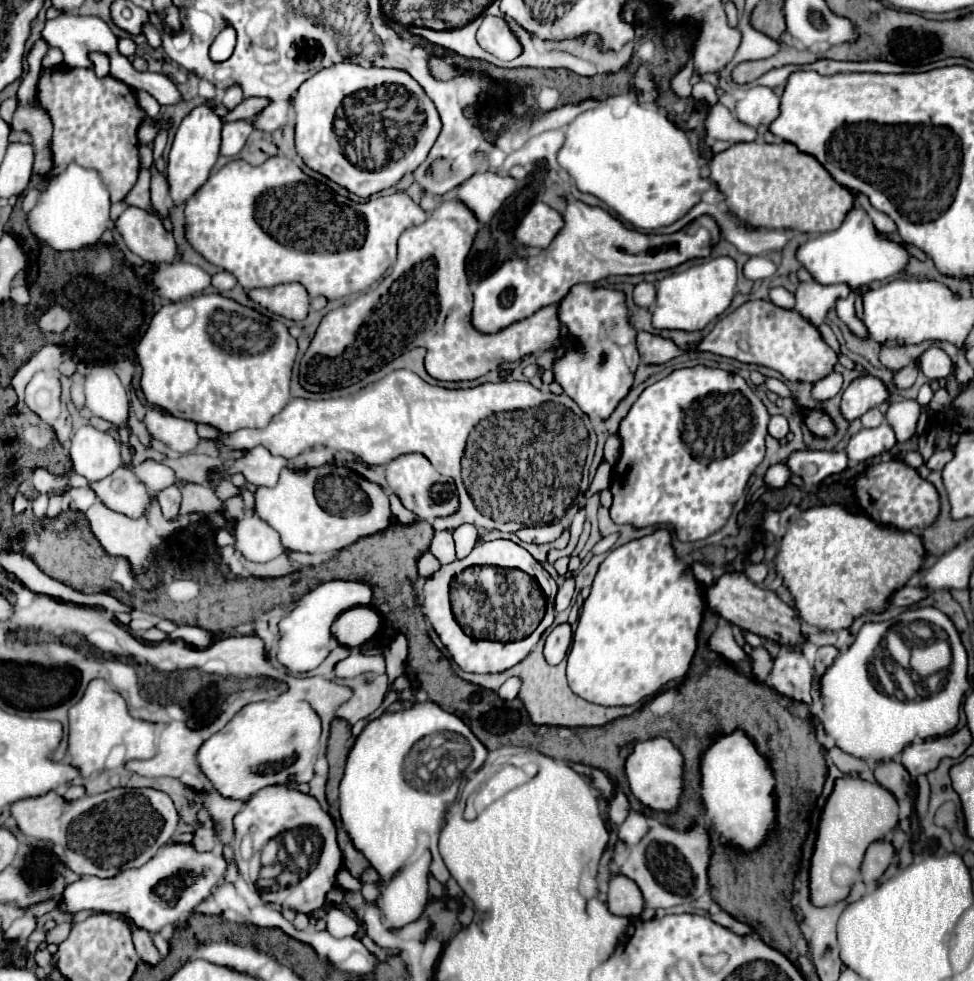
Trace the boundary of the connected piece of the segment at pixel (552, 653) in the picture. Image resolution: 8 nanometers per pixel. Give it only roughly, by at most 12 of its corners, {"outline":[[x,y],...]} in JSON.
{"outline":[[569,624],[555,626],[545,640],[545,660],[559,664],[571,642]]}

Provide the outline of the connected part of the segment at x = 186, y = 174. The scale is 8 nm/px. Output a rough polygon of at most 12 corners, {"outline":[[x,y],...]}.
{"outline":[[211,104],[177,128],[167,180],[175,206],[209,178],[221,120]]}

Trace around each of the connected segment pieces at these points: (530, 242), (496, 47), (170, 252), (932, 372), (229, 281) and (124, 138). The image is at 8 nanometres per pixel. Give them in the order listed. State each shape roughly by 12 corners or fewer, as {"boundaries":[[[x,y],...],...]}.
{"boundaries":[[[535,202],[517,226],[523,246],[545,250],[565,220]],[[483,18],[477,40],[501,60],[521,54],[505,20]],[[129,206],[115,222],[127,248],[159,266],[177,260],[157,216]],[[937,346],[919,356],[929,380],[953,374],[953,360]],[[217,272],[211,282],[219,292],[231,290],[237,278],[231,272]],[[91,68],[39,74],[53,168],[121,202],[141,168],[137,92]]]}

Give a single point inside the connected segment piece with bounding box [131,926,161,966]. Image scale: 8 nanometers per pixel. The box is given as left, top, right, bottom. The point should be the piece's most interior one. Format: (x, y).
(144, 945)

